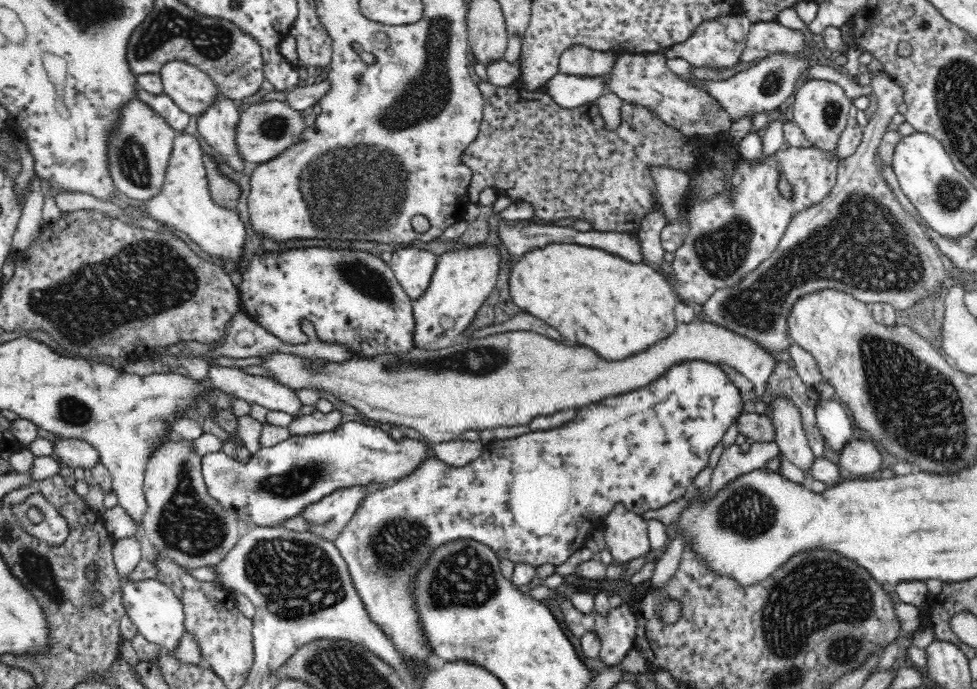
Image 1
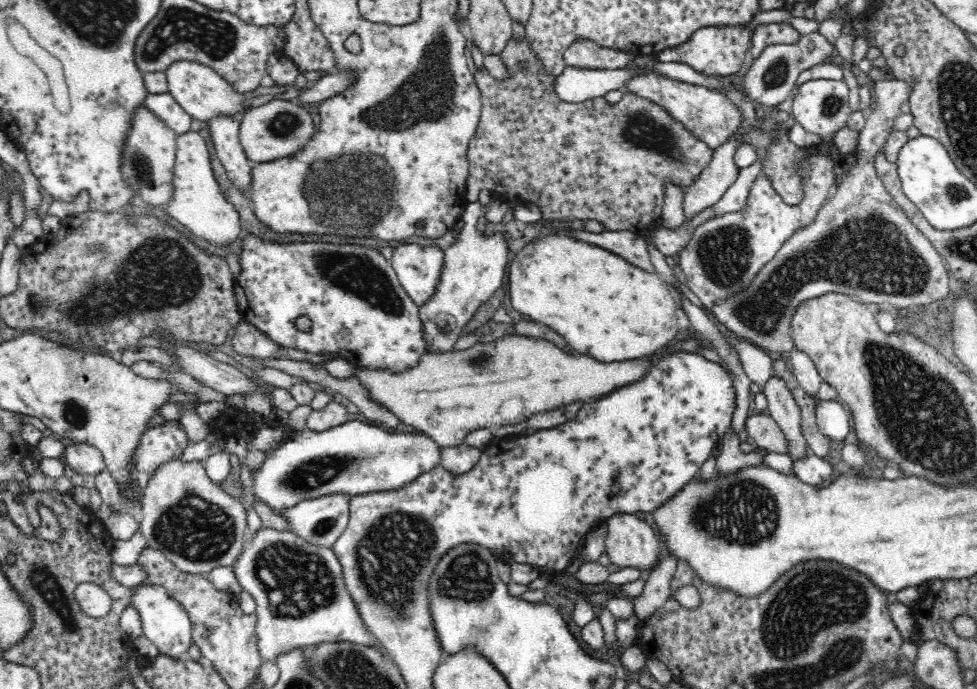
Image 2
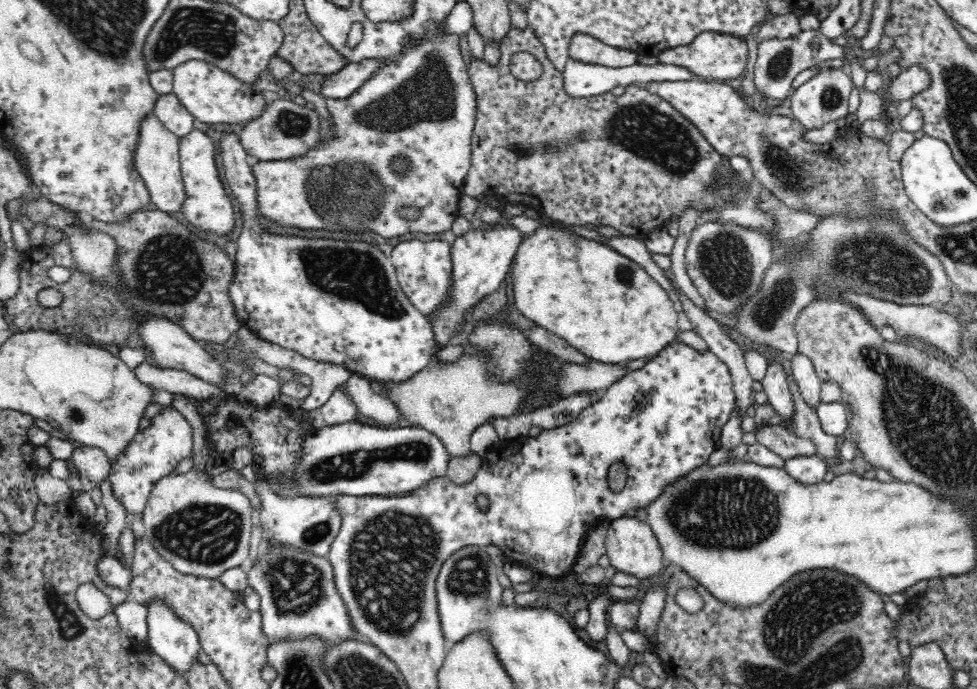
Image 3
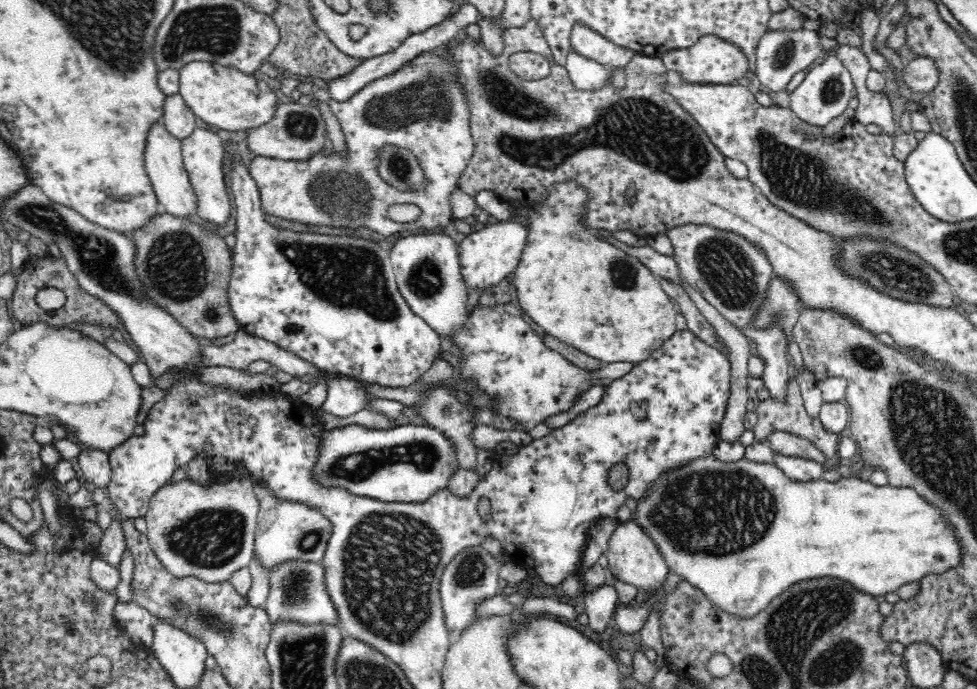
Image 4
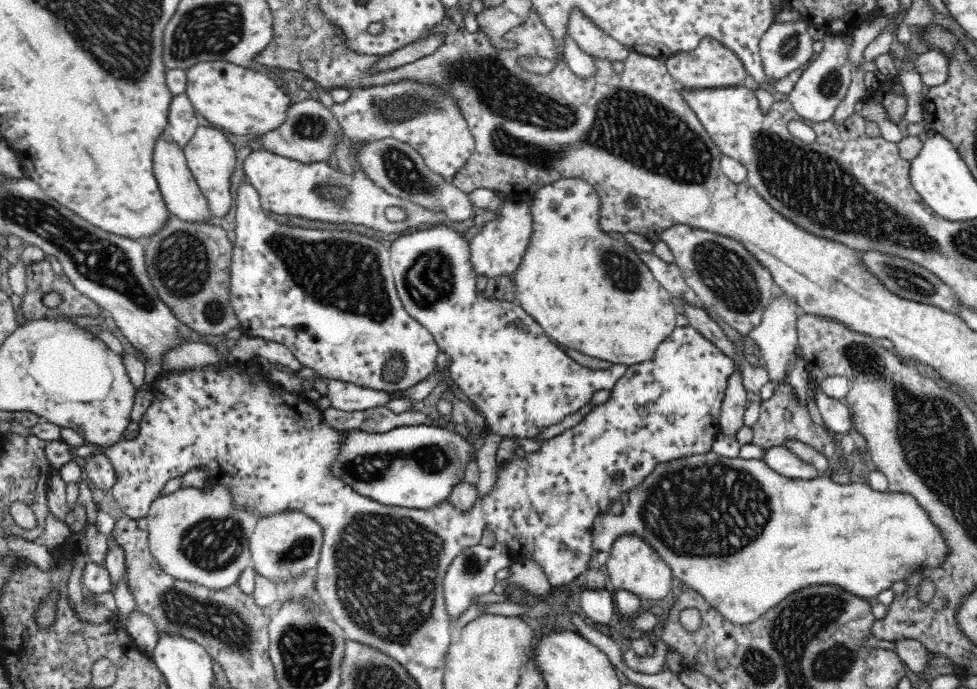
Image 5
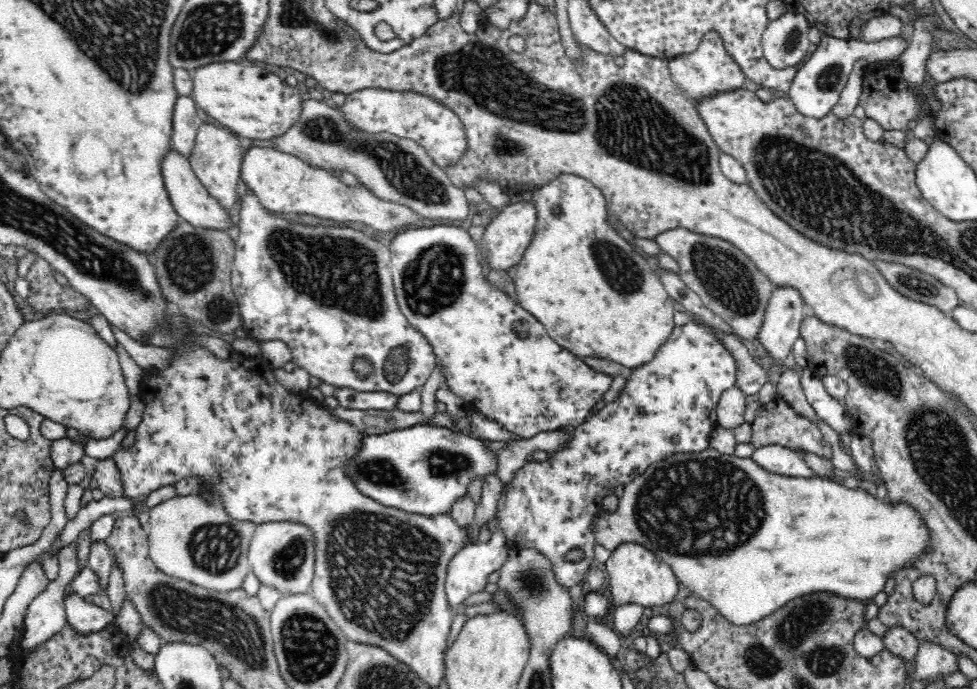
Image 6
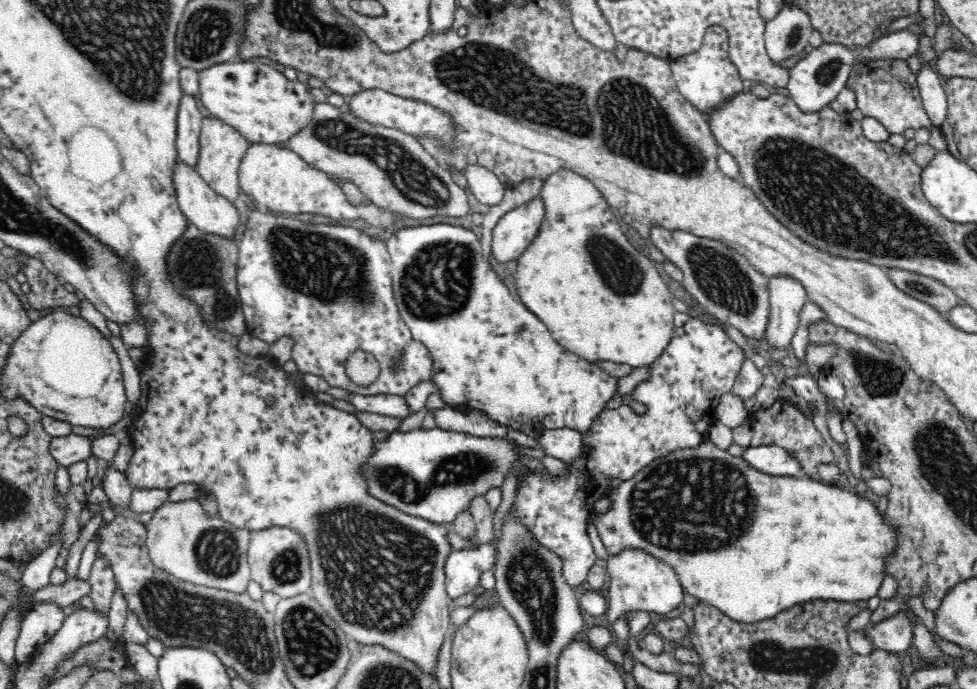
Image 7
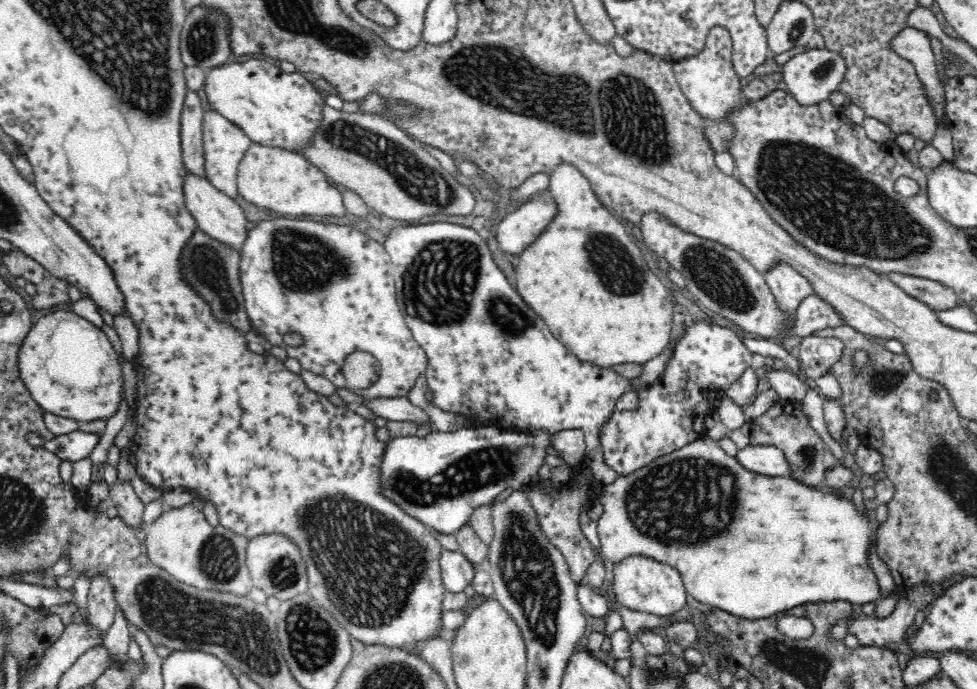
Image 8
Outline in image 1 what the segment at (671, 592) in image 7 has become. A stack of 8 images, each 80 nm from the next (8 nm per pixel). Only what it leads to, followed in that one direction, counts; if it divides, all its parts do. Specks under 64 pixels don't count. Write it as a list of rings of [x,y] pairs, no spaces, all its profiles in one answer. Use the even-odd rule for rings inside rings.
[[[617,503],[603,519],[604,540],[615,563],[630,562],[650,552],[646,520]]]

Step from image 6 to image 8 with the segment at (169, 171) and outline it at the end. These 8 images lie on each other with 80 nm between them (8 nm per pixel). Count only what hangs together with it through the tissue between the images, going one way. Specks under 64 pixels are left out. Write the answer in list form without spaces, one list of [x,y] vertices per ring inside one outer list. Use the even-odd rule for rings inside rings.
[[[188,170],[184,175],[182,191],[184,191],[184,205],[190,211],[190,215],[196,219],[198,229],[204,231],[208,236],[223,242],[223,244],[239,251],[242,250],[242,244],[244,244],[246,234],[248,234],[248,230],[246,230],[248,220],[242,208],[233,198],[212,186],[208,179],[200,175],[194,175]]]

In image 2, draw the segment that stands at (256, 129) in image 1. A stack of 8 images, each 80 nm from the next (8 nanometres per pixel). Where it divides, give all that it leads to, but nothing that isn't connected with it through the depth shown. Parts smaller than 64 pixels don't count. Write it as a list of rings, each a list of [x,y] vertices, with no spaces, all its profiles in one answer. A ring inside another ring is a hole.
[[[272,99],[264,105],[248,108],[241,119],[239,141],[248,160],[263,163],[284,158],[300,150],[312,136],[314,124],[310,108],[302,107],[294,101]]]

